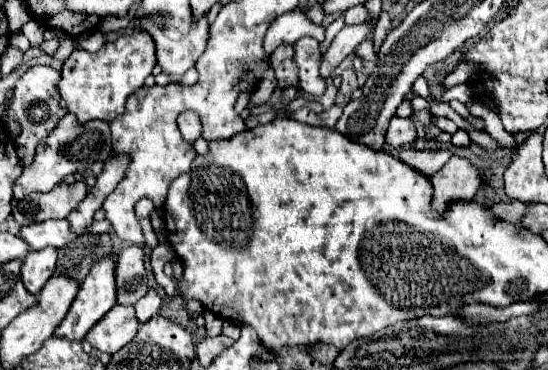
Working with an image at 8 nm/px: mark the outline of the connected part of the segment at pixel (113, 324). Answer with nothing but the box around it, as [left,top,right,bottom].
[86,306,138,354]

